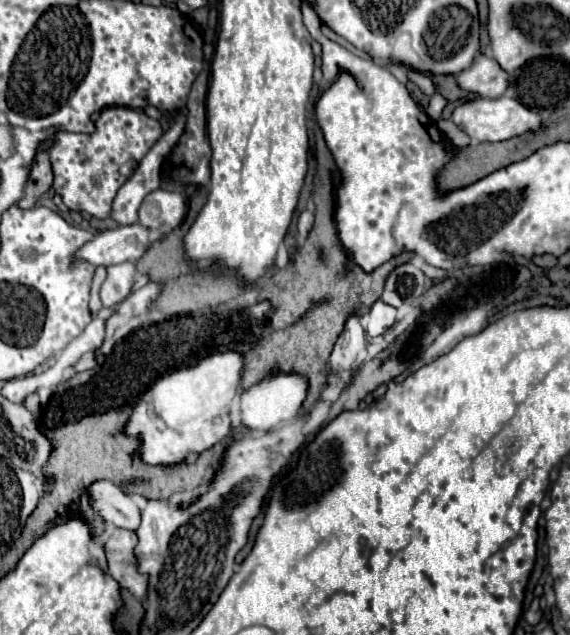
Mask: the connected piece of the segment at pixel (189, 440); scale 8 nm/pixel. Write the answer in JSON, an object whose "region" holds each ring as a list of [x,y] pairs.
{"region":[[[227,351],[227,353],[213,353],[205,359],[201,359],[197,365],[189,369],[177,369],[171,375],[165,375],[157,381],[135,405],[133,415],[127,423],[127,433],[137,437],[141,441],[141,459],[149,465],[173,465],[183,459],[195,461],[195,457],[203,451],[213,447],[219,441],[225,441],[225,437],[231,431],[231,419],[229,419],[229,407],[233,405],[233,399],[237,397],[239,387],[239,375],[243,369],[243,357],[239,353]]]}

